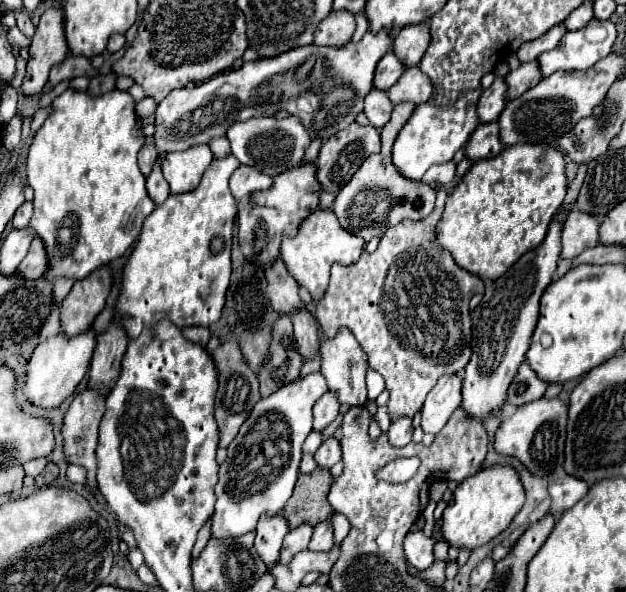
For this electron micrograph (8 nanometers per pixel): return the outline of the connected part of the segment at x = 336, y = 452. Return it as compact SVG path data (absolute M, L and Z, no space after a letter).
M335 438L325 440L319 446L319 450L315 452L315 462L319 468L331 468L339 460L341 460L341 446L339 446L339 440L335 440Z

